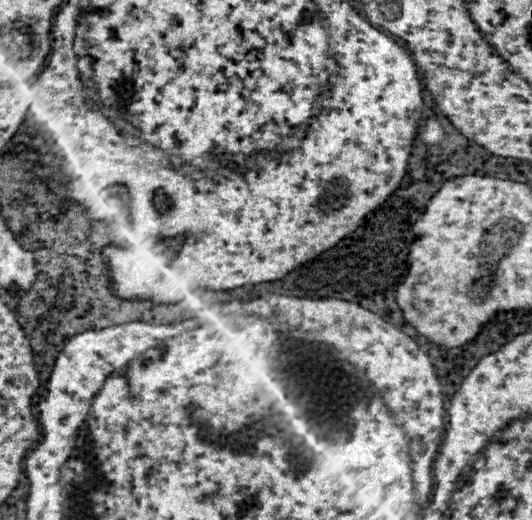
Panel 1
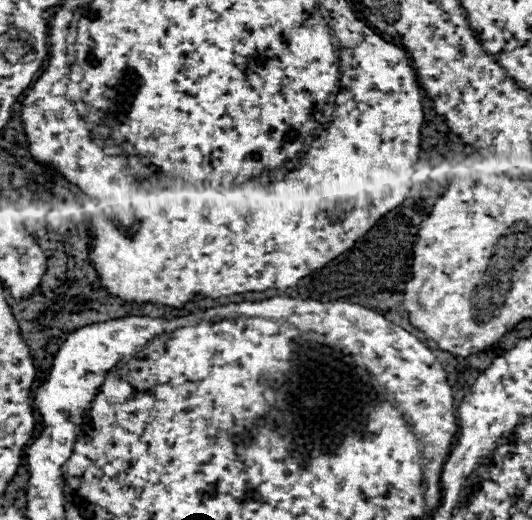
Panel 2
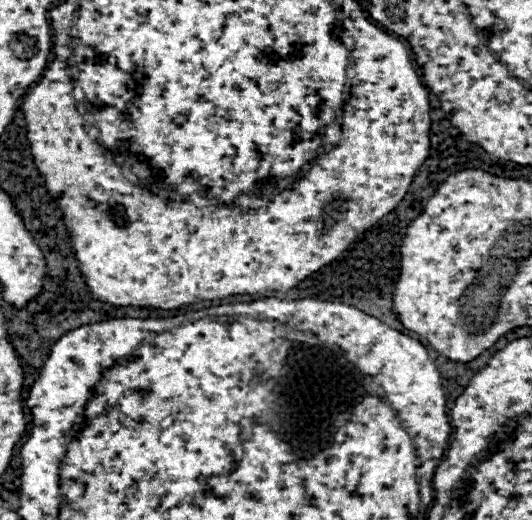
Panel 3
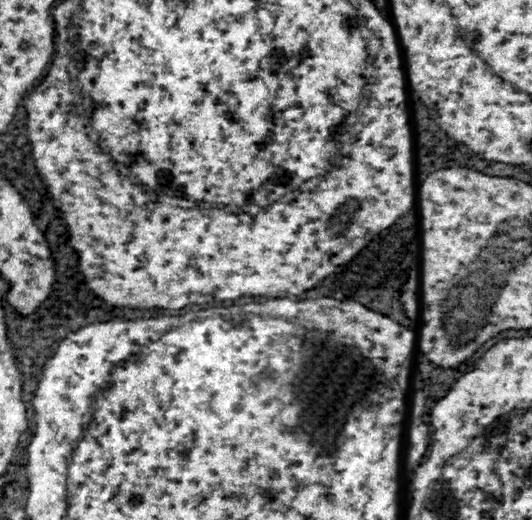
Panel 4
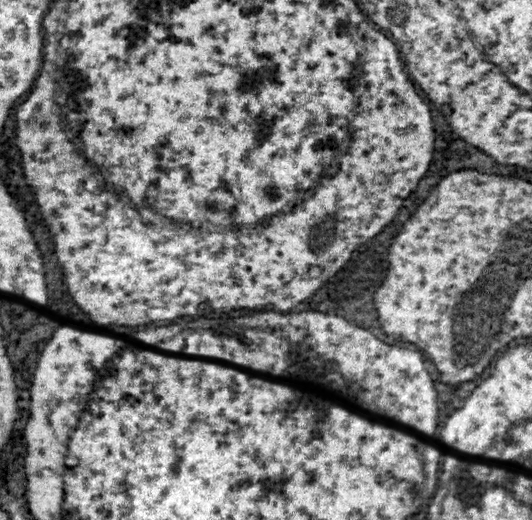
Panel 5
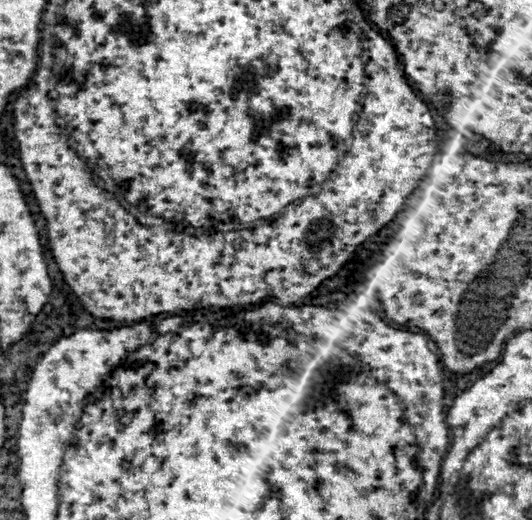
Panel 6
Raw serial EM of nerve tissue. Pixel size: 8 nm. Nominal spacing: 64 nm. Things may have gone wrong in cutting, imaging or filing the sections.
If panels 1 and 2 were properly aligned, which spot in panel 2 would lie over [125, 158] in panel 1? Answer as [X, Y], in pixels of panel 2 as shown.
[124, 164]

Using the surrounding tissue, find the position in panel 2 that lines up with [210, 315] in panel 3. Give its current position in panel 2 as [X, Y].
[216, 314]

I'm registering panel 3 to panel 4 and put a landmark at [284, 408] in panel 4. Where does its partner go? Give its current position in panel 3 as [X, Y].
[272, 409]

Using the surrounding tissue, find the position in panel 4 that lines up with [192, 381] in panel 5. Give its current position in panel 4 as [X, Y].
[196, 392]

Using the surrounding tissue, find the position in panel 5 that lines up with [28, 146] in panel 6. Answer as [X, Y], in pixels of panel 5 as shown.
[28, 152]

